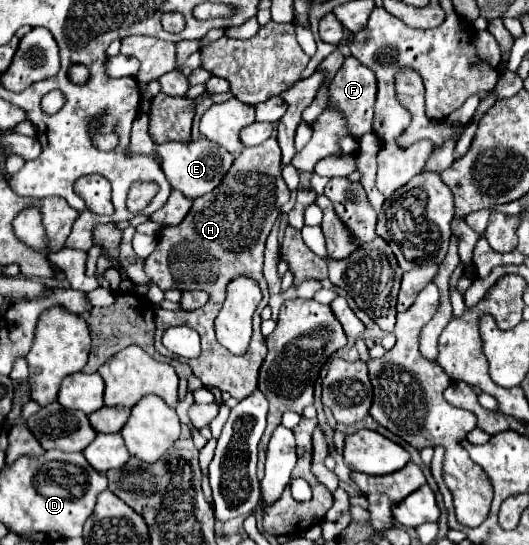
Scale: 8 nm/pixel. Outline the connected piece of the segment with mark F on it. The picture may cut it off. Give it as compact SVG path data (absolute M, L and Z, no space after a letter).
M348 56L342 64L342 68L338 70L338 74L334 76L332 84L330 84L330 104L338 106L344 116L348 118L348 130L350 134L360 140L366 132L372 130L372 106L376 100L376 78L374 72L366 66L362 66L356 58Z

